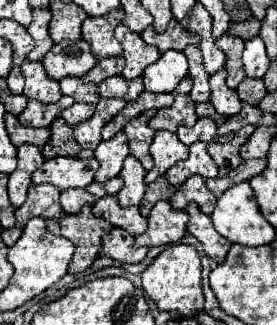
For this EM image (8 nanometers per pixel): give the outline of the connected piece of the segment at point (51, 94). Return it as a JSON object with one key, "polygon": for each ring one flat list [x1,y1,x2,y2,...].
{"polygon":[[24,61,22,63,22,75,26,79,24,95,28,99,36,99,40,103,56,103,62,97,58,81,46,77,46,71,44,71,40,61,36,61,36,63]]}

